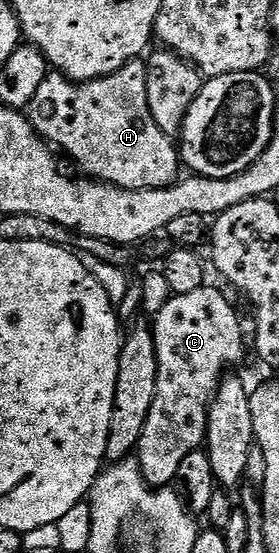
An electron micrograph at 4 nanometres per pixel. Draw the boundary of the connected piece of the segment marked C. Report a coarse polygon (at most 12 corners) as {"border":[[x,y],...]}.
{"border":[[172,294],[151,327],[158,392],[134,455],[172,486],[244,358],[228,298]]}

